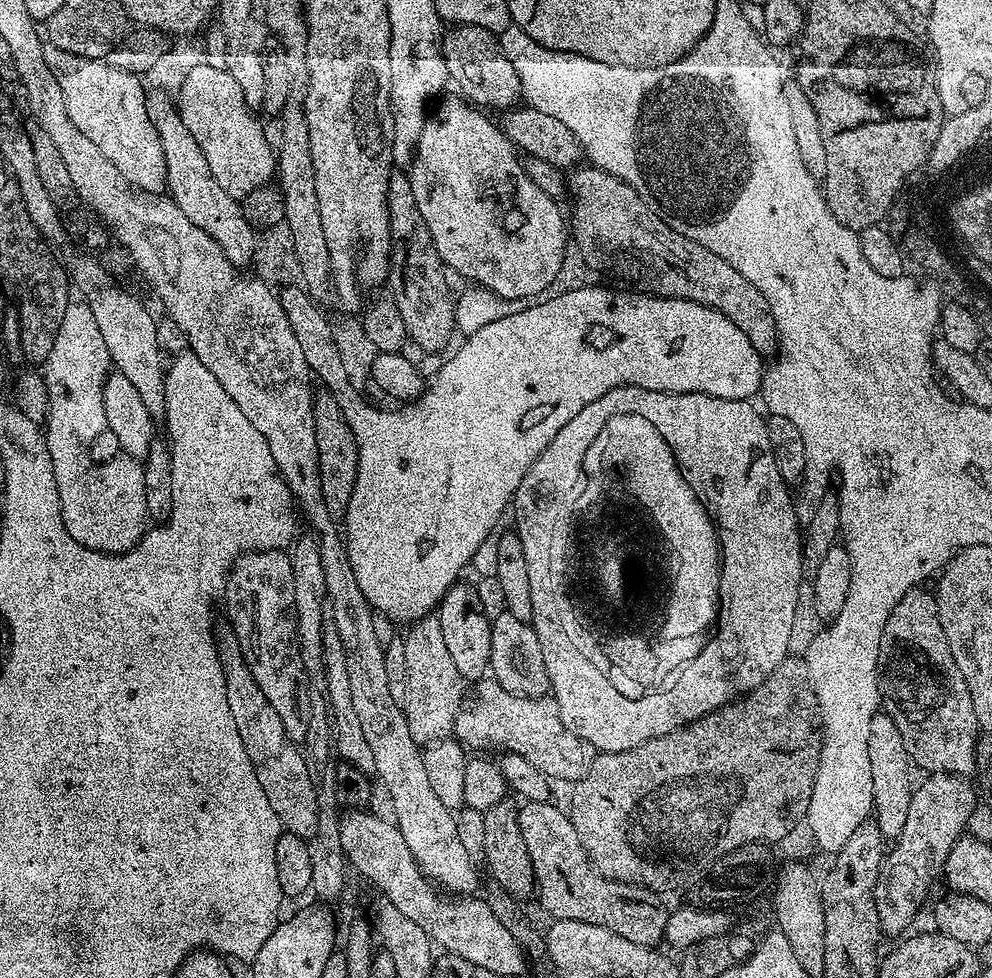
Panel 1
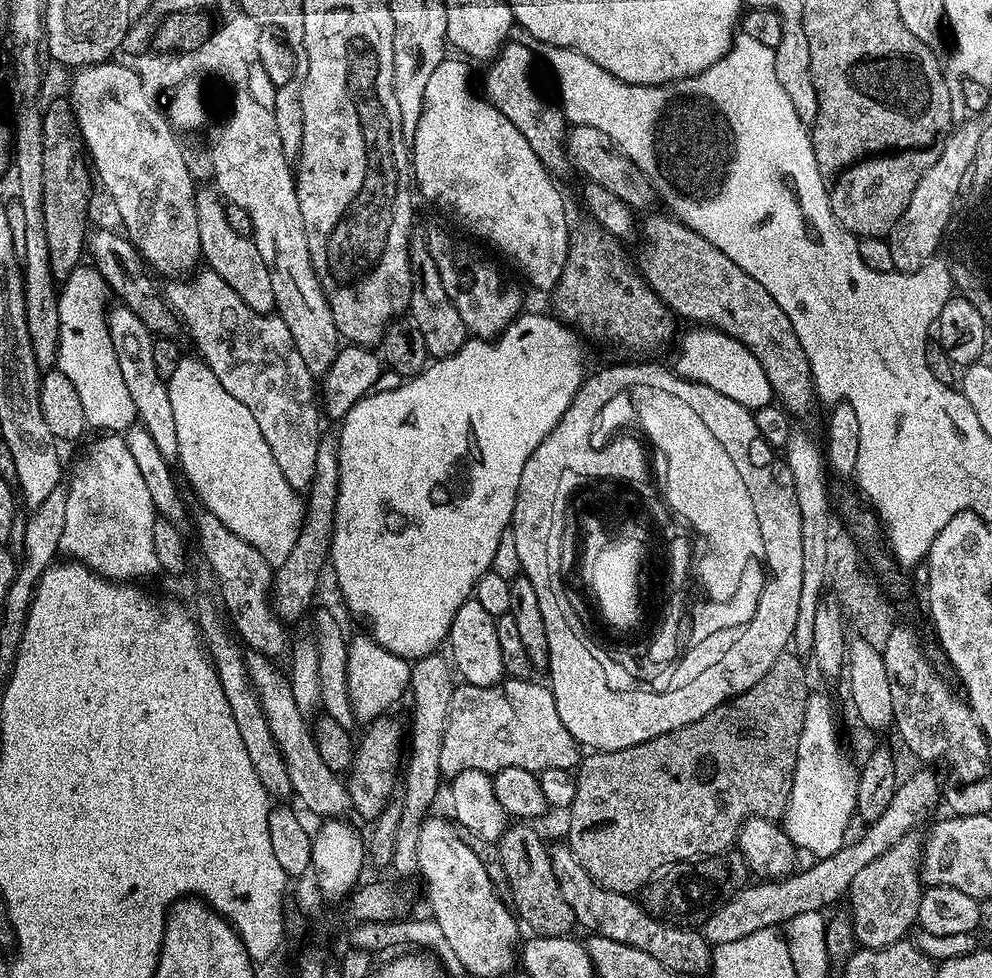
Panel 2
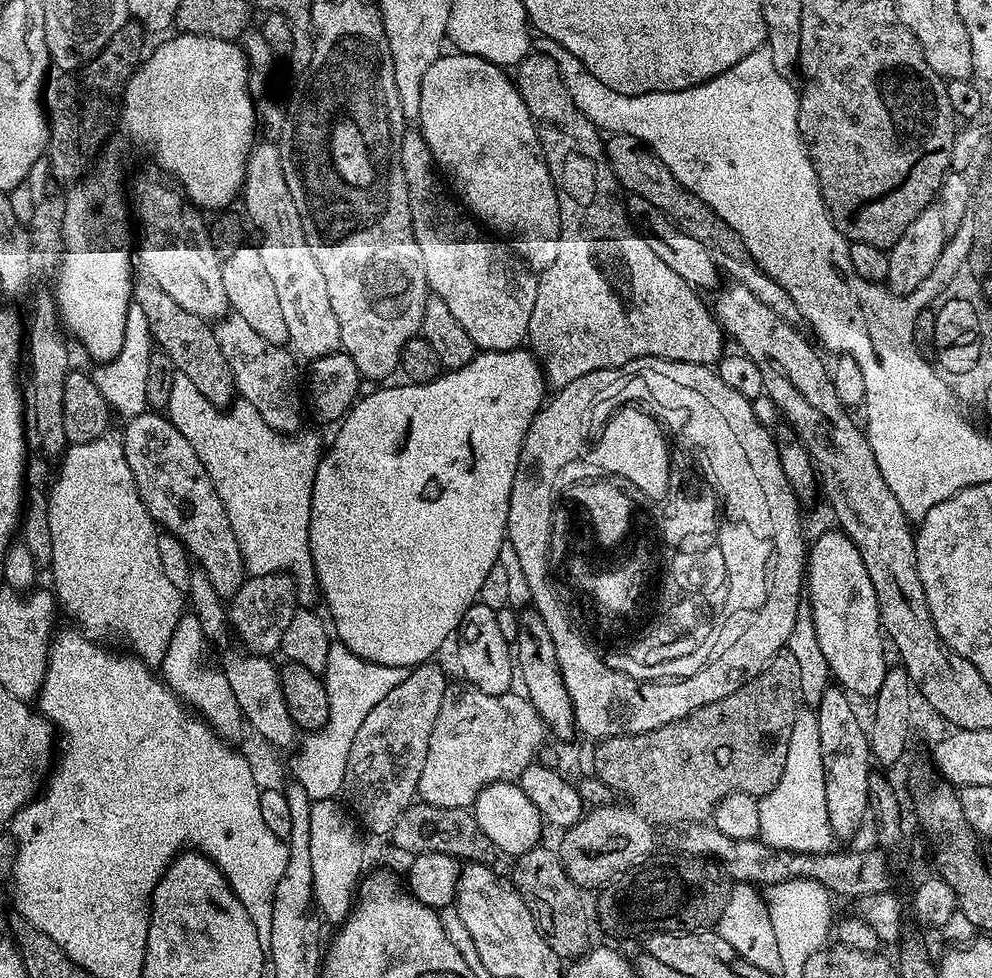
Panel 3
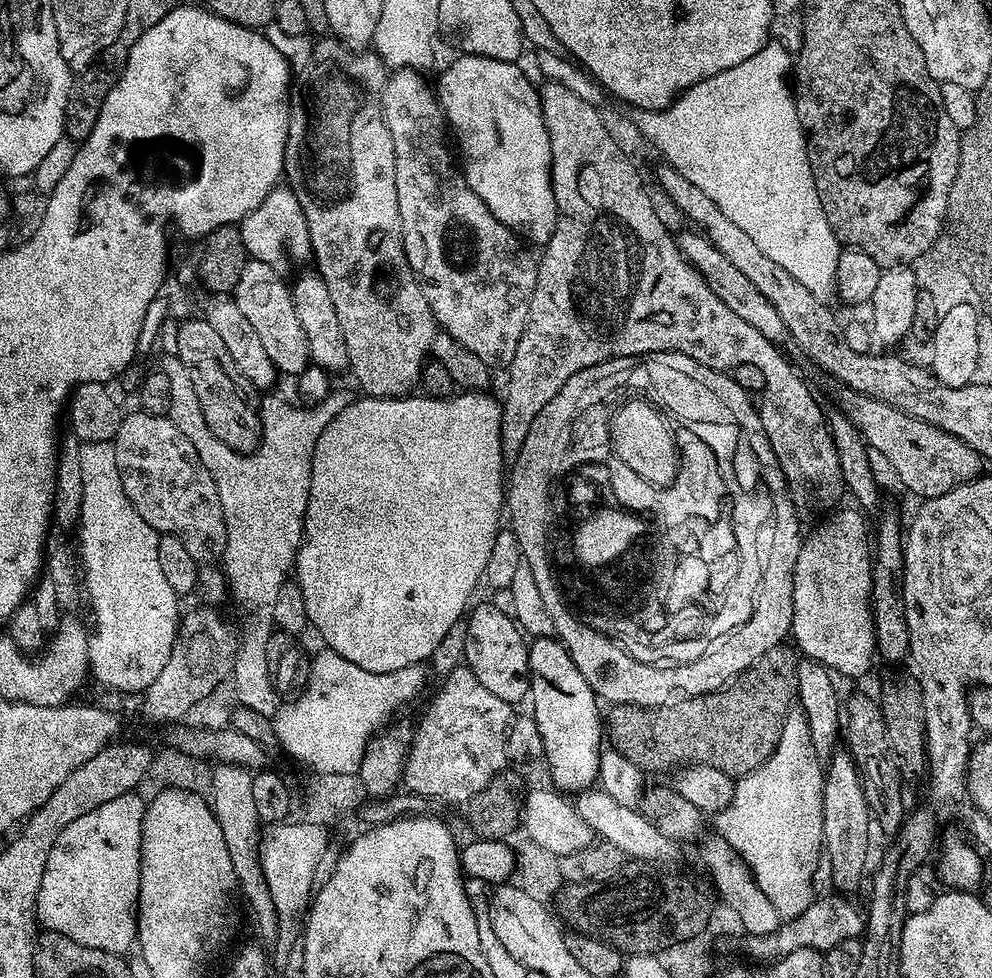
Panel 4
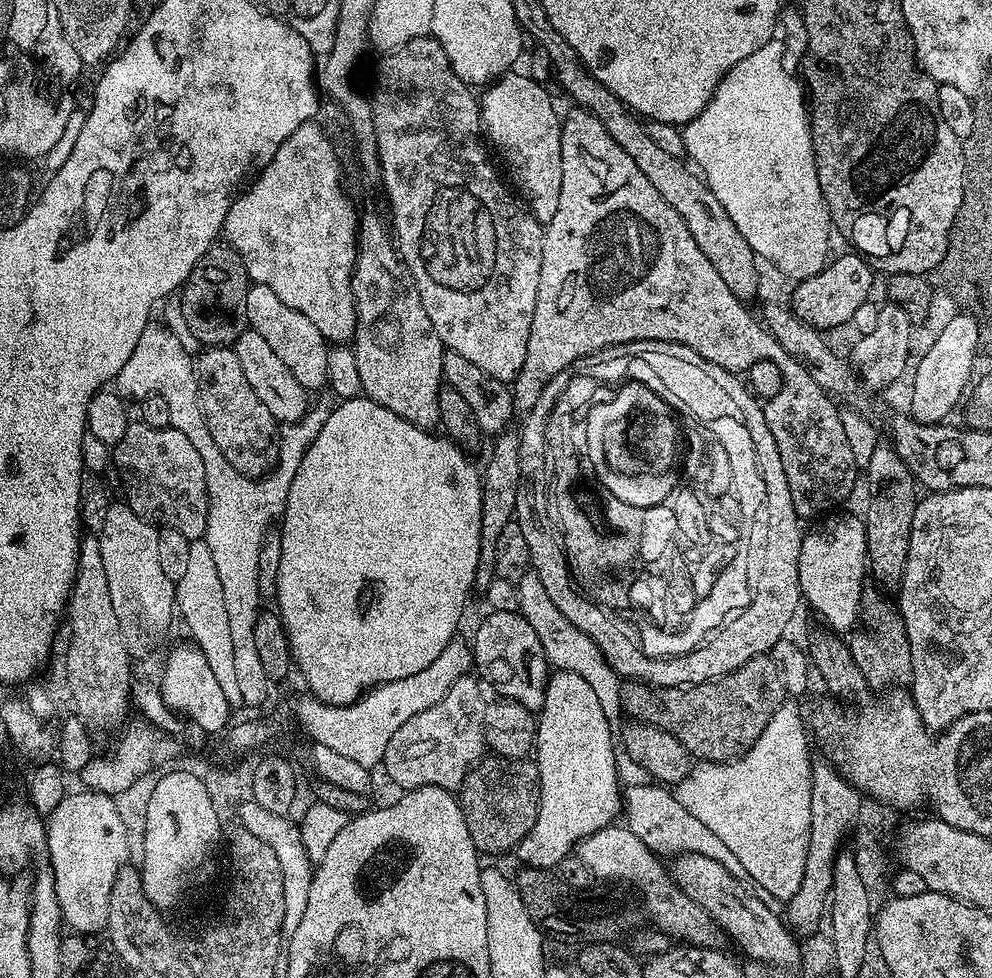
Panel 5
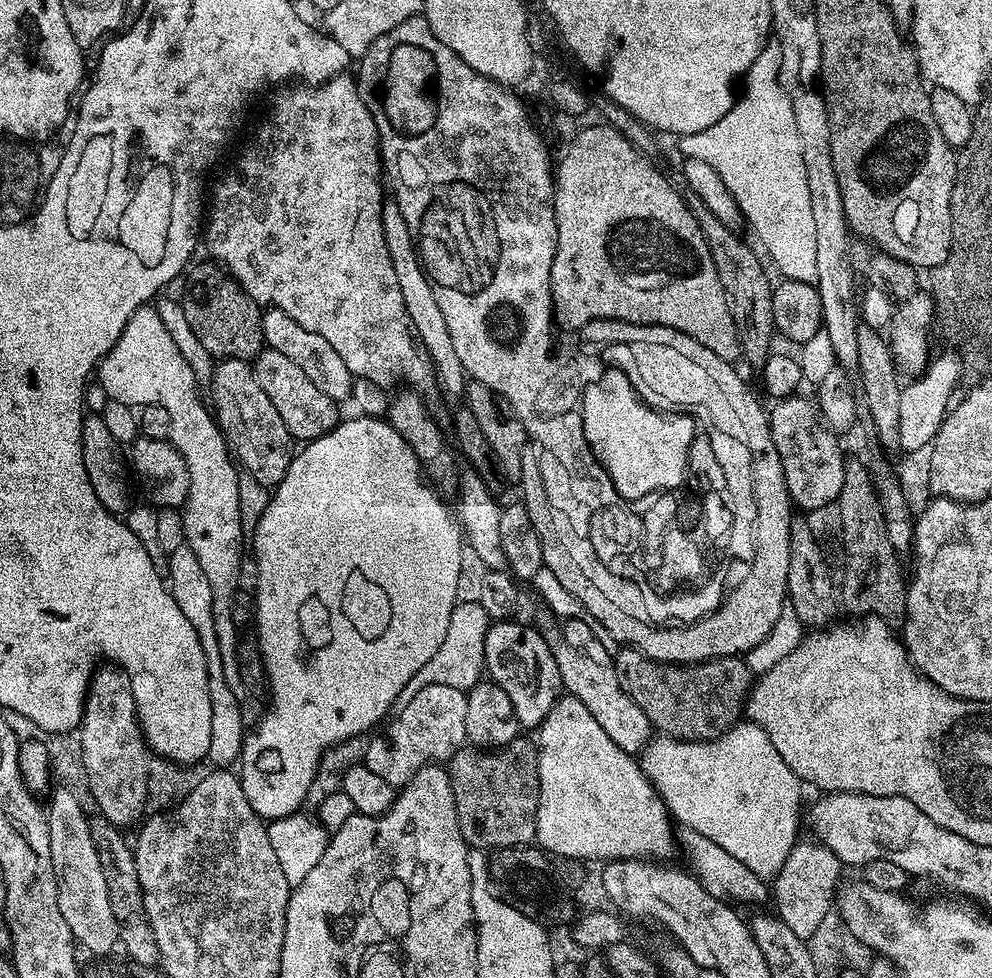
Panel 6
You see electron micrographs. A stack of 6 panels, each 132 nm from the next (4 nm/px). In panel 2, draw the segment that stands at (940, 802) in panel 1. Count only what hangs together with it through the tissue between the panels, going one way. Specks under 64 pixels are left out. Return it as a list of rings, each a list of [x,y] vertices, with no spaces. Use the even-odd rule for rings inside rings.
[[[909,834],[901,838],[890,850],[886,850],[886,854],[874,858],[874,862],[870,862],[870,866],[865,866],[854,878],[850,889],[850,900],[852,896],[850,915],[857,945],[865,948],[885,948],[909,935],[908,927],[917,923],[916,915],[920,905],[920,893],[922,891],[921,859],[921,837],[916,834]]]

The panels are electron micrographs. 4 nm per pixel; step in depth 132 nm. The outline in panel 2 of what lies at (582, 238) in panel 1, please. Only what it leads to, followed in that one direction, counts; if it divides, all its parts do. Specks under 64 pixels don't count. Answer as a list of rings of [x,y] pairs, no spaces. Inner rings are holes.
[[[663,215],[664,216],[652,216],[645,224],[643,221],[642,236],[644,232],[644,241],[641,242],[640,249],[637,250],[636,256],[634,252],[634,263],[640,275],[643,276],[647,284],[656,291],[660,301],[679,317],[681,321],[692,319],[691,323],[693,325],[719,328],[721,332],[725,332],[730,338],[742,342],[742,346],[746,346],[750,350],[750,354],[754,354],[754,358],[758,358],[758,363],[762,365],[762,370],[766,370],[766,378],[770,378],[773,397],[775,397],[789,413],[795,414],[795,412],[810,411],[812,404],[814,405],[814,389],[812,386],[810,362],[806,358],[806,350],[802,350],[802,342],[798,342],[798,334],[794,334],[794,326],[790,326],[790,318],[786,318],[786,314],[782,314],[782,306],[778,306],[778,302],[774,302],[774,298],[770,298],[770,294],[766,290],[766,286],[762,286],[762,282],[754,282],[754,278],[750,278],[750,274],[746,274],[746,270],[742,270],[742,266],[738,266],[738,262],[730,262],[730,258],[726,258],[726,254],[722,254],[722,250],[718,250],[718,246],[706,242],[706,238],[702,238],[702,234],[690,230],[685,224],[681,224],[679,220],[673,218],[671,215]]]

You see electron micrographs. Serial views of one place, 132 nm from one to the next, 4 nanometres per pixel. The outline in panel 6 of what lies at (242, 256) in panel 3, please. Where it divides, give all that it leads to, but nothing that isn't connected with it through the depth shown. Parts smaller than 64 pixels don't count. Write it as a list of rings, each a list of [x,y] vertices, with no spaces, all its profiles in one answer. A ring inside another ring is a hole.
[[[269,307],[262,315],[262,334],[265,345],[290,358],[290,362],[299,366],[306,373],[306,378],[310,378],[310,382],[314,382],[314,386],[318,386],[318,390],[326,394],[326,398],[343,402],[351,397],[354,379],[352,371],[346,366],[346,362],[342,362],[338,350],[334,350],[334,346],[330,346],[330,342],[322,338],[322,334],[298,326],[298,322],[290,318],[290,314],[274,307]]]

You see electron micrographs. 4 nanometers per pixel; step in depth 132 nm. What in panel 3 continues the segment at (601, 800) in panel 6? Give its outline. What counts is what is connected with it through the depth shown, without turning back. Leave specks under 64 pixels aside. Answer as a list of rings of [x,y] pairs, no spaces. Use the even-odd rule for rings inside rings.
[[[534,607],[519,609],[514,633],[514,668],[518,680],[524,683],[523,691],[528,700],[543,718],[547,731],[556,736],[568,736],[577,731],[576,719],[572,713],[570,694],[562,682],[562,670],[558,666],[558,654],[554,654],[554,638],[546,630],[538,610]],[[516,639],[516,640],[515,640]]]

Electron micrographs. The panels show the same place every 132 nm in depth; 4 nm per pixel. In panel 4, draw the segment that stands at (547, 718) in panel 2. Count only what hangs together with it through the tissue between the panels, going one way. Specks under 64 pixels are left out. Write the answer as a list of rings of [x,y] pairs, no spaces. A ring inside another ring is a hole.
[[[467,666],[453,670],[441,684],[412,733],[402,784],[416,796],[464,806],[509,767],[505,733],[514,713],[498,694],[490,694]]]

